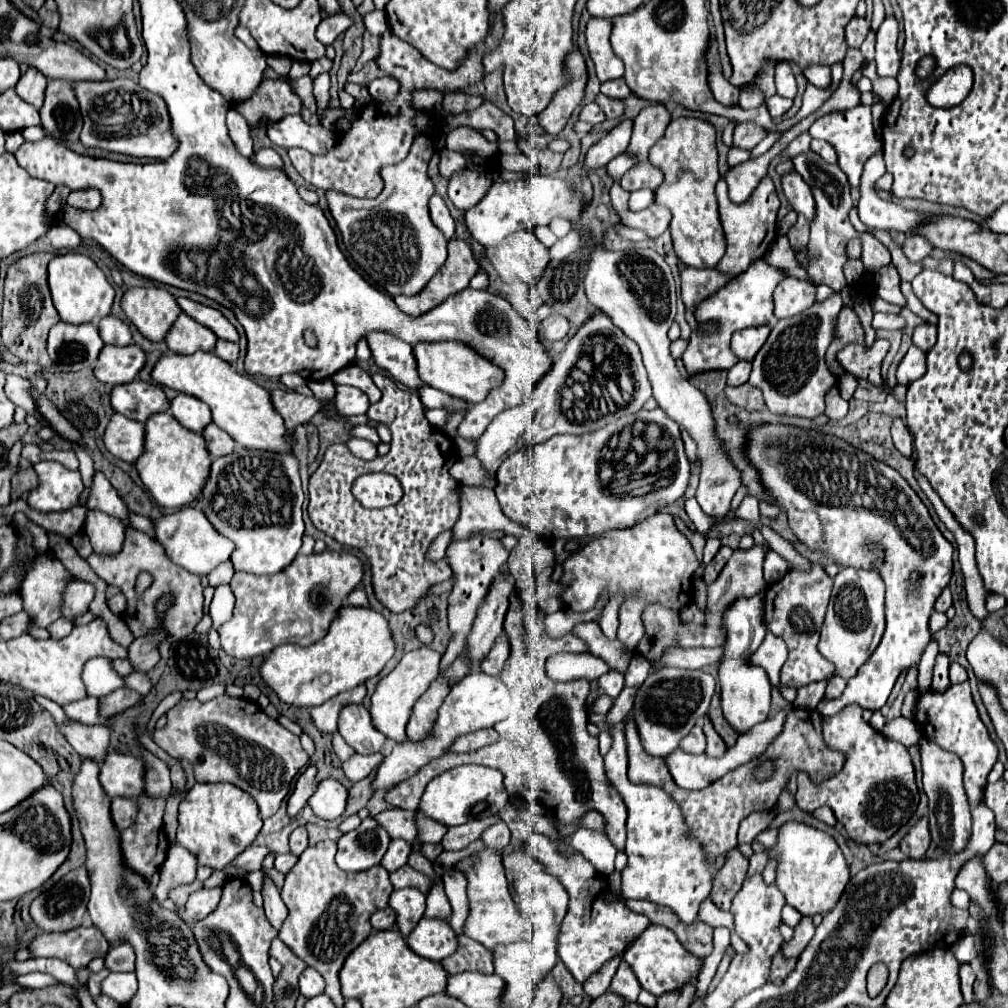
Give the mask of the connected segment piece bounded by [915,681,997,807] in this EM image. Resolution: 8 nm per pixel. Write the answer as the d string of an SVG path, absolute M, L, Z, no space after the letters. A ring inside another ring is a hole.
M959 683L951 685L945 693L933 693L927 691L919 695L917 699L917 711L915 711L915 723L919 725L919 731L923 737L933 739L939 743L943 749L957 753L963 767L965 767L965 791L969 797L969 805L975 807L983 799L983 789L987 783L987 775L991 767L997 761L997 747L991 741L987 727L979 719L977 707L971 699L971 689L969 683Z

